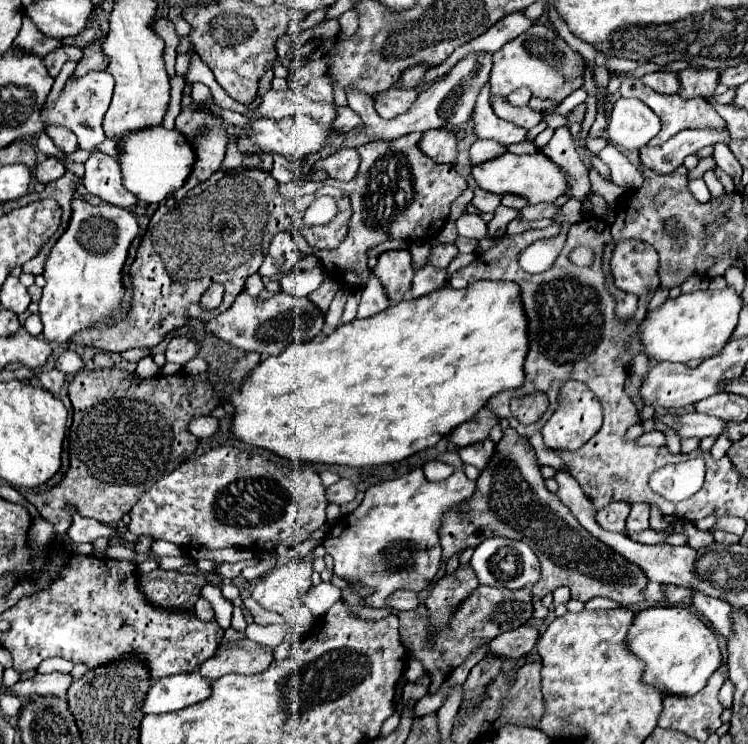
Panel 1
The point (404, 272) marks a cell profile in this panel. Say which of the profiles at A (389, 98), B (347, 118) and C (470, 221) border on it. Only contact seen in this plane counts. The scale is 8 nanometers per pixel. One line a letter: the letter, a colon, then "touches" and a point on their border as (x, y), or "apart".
A: apart
B: apart
C: apart

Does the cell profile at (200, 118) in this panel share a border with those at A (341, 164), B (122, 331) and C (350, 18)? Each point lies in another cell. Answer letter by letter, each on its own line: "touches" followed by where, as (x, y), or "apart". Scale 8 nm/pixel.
A: apart
B: touches (199, 183)
C: apart

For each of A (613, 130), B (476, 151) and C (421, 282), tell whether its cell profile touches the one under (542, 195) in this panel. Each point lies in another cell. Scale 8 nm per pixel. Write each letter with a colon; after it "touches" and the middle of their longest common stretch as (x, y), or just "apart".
A: apart
B: touches (489, 159)
C: apart

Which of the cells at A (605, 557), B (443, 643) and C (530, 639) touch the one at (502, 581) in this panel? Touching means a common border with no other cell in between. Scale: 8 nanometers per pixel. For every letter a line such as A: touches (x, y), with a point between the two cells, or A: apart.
A: touches (521, 541)
B: touches (505, 587)
C: apart

